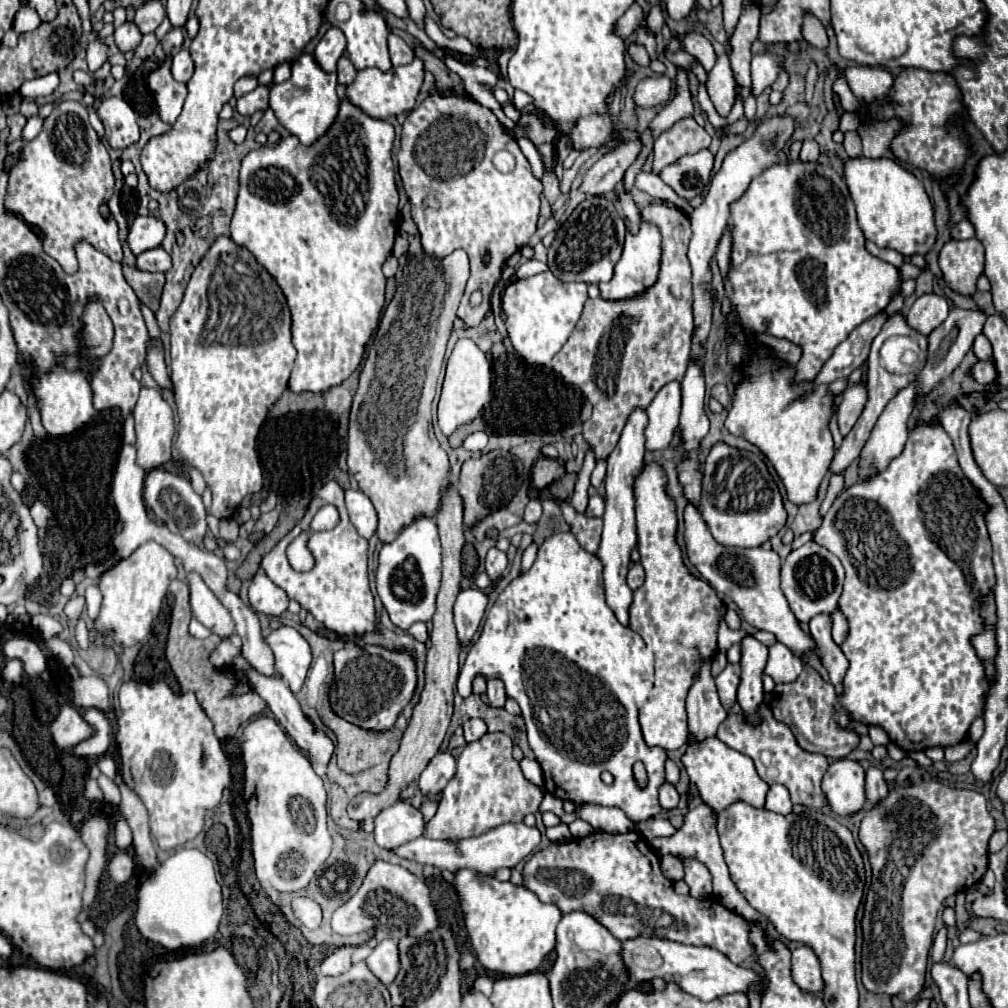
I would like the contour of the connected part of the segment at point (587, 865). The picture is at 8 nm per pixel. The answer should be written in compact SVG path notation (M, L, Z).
M599 831L569 843L551 843L525 863L523 879L525 887L543 903L557 905L561 913L583 911L607 927L619 941L659 937L683 945L707 945L737 965L755 955L755 947L749 941L751 927L745 919L725 909L713 897L699 901L691 895L677 895L673 881L659 867L659 857L635 831L623 835Z

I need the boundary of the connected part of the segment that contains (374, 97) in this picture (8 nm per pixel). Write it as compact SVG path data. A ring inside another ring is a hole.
M415 57L409 65L393 67L389 73L381 73L379 69L361 69L357 73L357 79L351 85L347 85L345 99L373 119L387 119L391 115L399 115L413 109L419 89L423 85L423 73L425 69L419 57Z

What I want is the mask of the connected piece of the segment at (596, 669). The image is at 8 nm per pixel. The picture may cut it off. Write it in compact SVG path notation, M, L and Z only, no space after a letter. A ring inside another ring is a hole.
M557 533L553 537L549 537L537 551L537 559L535 563L523 571L519 577L515 577L505 591L497 597L495 605L491 607L487 619L485 619L485 627L481 631L481 637L477 639L477 643L473 643L473 647L467 653L467 661L459 673L459 681L457 681L457 691L461 697L469 697L471 695L471 683L477 675L483 675L485 681L489 679L501 679L507 691L507 697L515 699L523 711L523 719L527 725L527 737L529 737L529 745L543 769L543 779L545 779L545 789L547 793L563 799L563 801L571 801L575 805L583 805L583 803L597 803L597 805L607 805L607 807L619 807L621 811L625 811L625 815L633 821L645 821L655 817L661 811L661 805L657 801L657 793L659 787L665 783L665 761L667 761L667 753L665 749L649 749L643 741L641 735L641 727L639 727L639 709L641 705L649 699L649 693L653 689L653 653L647 651L645 641L641 639L641 635L637 635L631 627L625 627L617 621L615 613L605 605L605 589L603 589L603 565L601 561L593 555L587 553L575 539L573 533ZM635 761L643 761L645 769L647 769L647 783L645 787L639 787L633 775L633 763ZM609 771L613 775L613 783L607 785L601 781L601 773Z

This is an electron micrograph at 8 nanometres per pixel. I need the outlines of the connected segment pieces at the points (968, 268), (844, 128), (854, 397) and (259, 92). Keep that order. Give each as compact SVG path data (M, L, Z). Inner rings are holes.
M949 241L941 249L939 267L943 271L943 279L951 291L973 297L977 293L977 279L983 275L985 265L985 249L981 241Z
M845 112L840 118L839 130L843 133L856 131L860 125L860 118L857 113Z
M865 383L849 385L843 391L843 401L841 401L839 411L837 411L837 421L839 421L841 435L847 435L851 431L851 427L855 425L855 421L859 419L859 415L863 411L865 403L867 403L867 387L865 387Z
M259 85L255 91L245 93L237 99L237 111L241 115L253 115L255 111L263 111L269 107L269 87Z

